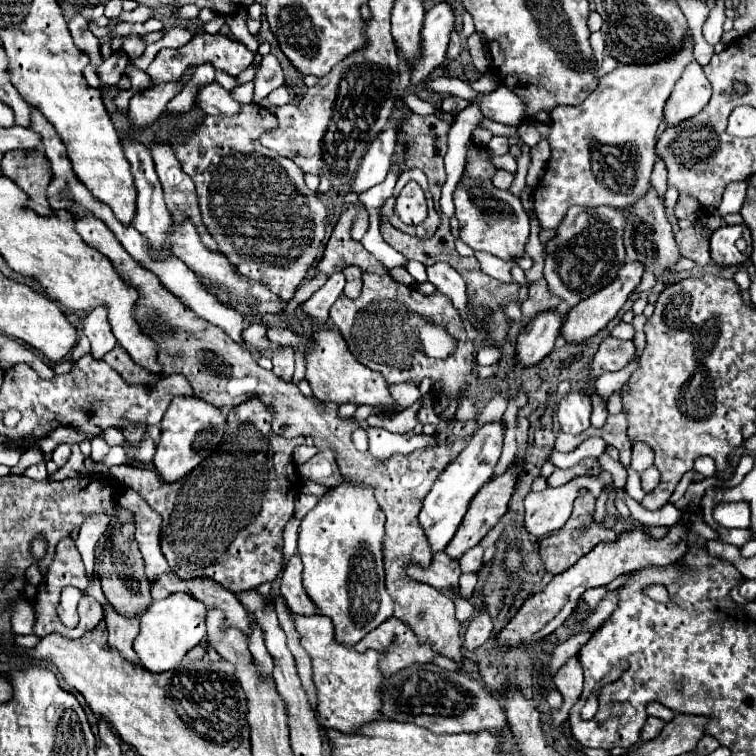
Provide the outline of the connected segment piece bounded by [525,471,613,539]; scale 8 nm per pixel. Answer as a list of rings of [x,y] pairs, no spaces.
[[[601,471],[601,475],[575,477],[573,481],[569,481],[563,487],[547,487],[541,493],[531,491],[525,497],[525,527],[527,527],[527,531],[537,539],[551,535],[553,531],[559,531],[561,525],[571,515],[577,491],[581,487],[587,487],[595,497],[599,497],[605,483],[613,483],[613,475],[607,471]]]

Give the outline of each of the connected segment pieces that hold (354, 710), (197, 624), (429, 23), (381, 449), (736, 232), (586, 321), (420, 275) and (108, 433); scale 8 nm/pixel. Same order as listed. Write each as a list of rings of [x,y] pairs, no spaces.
[[[293,615],[295,623],[297,623],[297,631],[301,635],[301,643],[305,647],[305,651],[309,653],[311,661],[313,661],[313,681],[317,687],[317,697],[319,697],[319,723],[329,727],[329,729],[337,729],[341,733],[355,733],[359,731],[363,725],[373,723],[381,717],[381,695],[383,695],[383,685],[385,685],[385,675],[379,669],[379,661],[385,657],[381,651],[369,649],[365,653],[359,653],[355,647],[343,645],[335,639],[335,627],[331,623],[329,617],[325,615],[313,615],[313,617],[297,617]]]
[[[173,593],[163,601],[155,601],[139,619],[141,619],[141,631],[133,643],[133,649],[137,651],[141,663],[145,669],[153,673],[175,669],[185,651],[193,649],[205,639],[205,615],[207,607],[205,603],[193,599],[185,593]]]
[[[441,1],[427,11],[421,31],[425,55],[421,55],[421,63],[415,63],[411,67],[413,85],[423,81],[435,67],[439,67],[445,61],[445,51],[453,31],[455,31],[455,13],[447,1]]]
[[[369,427],[367,437],[369,437],[371,455],[380,461],[386,461],[391,455],[397,455],[397,453],[415,451],[415,445],[411,441],[419,441],[419,437],[393,435],[393,433],[379,429],[379,427]]]
[[[723,225],[723,227],[719,227],[709,239],[713,263],[719,265],[719,267],[739,267],[739,265],[743,265],[749,259],[747,251],[739,253],[737,247],[735,247],[735,241],[741,239],[741,237],[747,243],[751,241],[747,225]]]
[[[635,261],[635,263],[625,263],[625,267],[621,267],[619,275],[617,275],[617,279],[615,279],[609,287],[597,291],[597,295],[591,295],[589,299],[583,299],[581,303],[577,303],[577,305],[565,315],[565,321],[563,321],[563,325],[561,325],[561,333],[559,333],[559,335],[565,339],[565,343],[569,343],[569,345],[579,345],[579,343],[591,339],[593,335],[597,335],[601,329],[605,329],[607,323],[619,313],[619,309],[623,307],[623,303],[629,299],[631,291],[639,285],[641,275],[643,275],[643,267],[641,267],[637,261]]]
[[[409,260],[406,265],[406,269],[415,279],[415,281],[417,281],[417,283],[427,281],[426,267],[421,262]]]
[[[105,429],[105,431],[101,433],[101,437],[103,437],[107,443],[111,443],[111,445],[125,445],[125,437],[123,437],[123,433],[121,433],[119,429]]]

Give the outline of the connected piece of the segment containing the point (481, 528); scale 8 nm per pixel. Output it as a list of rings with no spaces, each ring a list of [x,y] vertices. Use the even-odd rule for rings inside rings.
[[[517,467],[507,469],[501,477],[493,477],[489,479],[489,483],[485,487],[481,487],[481,491],[473,497],[473,503],[469,503],[469,511],[465,513],[465,519],[461,523],[461,527],[457,529],[455,537],[451,539],[451,543],[445,547],[445,555],[449,559],[461,559],[461,555],[479,545],[479,541],[497,525],[497,521],[505,515],[507,511],[507,503],[509,503],[509,495],[513,491],[513,475],[517,475]]]

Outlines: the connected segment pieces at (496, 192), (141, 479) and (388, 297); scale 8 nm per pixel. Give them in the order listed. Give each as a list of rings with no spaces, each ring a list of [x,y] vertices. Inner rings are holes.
[[[469,183],[469,187],[457,187],[453,199],[455,199],[455,217],[459,219],[461,225],[459,237],[473,251],[487,251],[503,261],[515,261],[525,255],[525,245],[529,239],[529,215],[525,213],[517,195],[497,189],[493,183]]]
[[[251,397],[245,403],[233,407],[229,411],[231,419],[237,419],[239,425],[243,421],[257,421],[253,413],[259,413],[259,441],[253,443],[269,443],[269,451],[227,451],[217,449],[205,459],[197,469],[189,471],[189,475],[181,477],[175,483],[165,483],[155,471],[149,469],[133,469],[127,465],[111,467],[109,473],[119,481],[125,483],[125,487],[135,489],[153,511],[157,511],[163,517],[161,525],[161,549],[163,555],[169,561],[169,567],[181,577],[211,577],[223,587],[227,587],[233,593],[243,593],[249,589],[255,589],[261,583],[273,581],[281,569],[283,569],[283,527],[293,515],[293,503],[297,497],[297,489],[301,487],[301,479],[297,477],[295,463],[293,463],[293,449],[295,445],[303,445],[305,437],[285,439],[271,429],[273,421],[273,409],[265,405],[259,397]]]
[[[363,273],[361,295],[357,299],[347,299],[341,295],[331,307],[331,321],[335,327],[339,327],[355,357],[369,369],[381,371],[387,383],[419,383],[419,375],[459,375],[459,379],[433,379],[437,381],[437,385],[441,385],[439,393],[451,397],[449,409],[443,413],[443,419],[451,419],[455,415],[455,397],[467,387],[467,375],[469,371],[473,371],[473,343],[465,335],[465,325],[459,311],[449,303],[445,295],[435,293],[425,297],[415,287],[397,283],[389,275]],[[421,323],[441,325],[455,339],[455,351],[447,359],[433,359],[423,353],[419,339]],[[393,375],[401,375],[401,379],[393,379]]]

